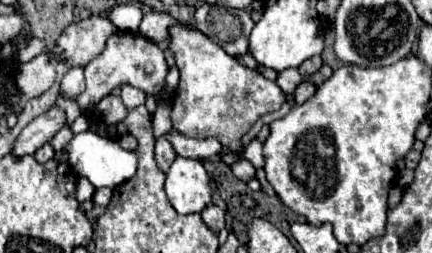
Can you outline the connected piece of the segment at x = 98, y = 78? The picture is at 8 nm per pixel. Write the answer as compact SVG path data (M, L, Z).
M118 30L106 40L104 52L84 68L84 74L86 74L86 90L78 96L76 102L82 108L82 112L88 112L90 108L94 108L94 104L112 94L114 88L120 88L124 84L136 86L156 98L160 94L160 88L164 86L168 64L164 60L164 52L154 42L140 36L138 32Z

